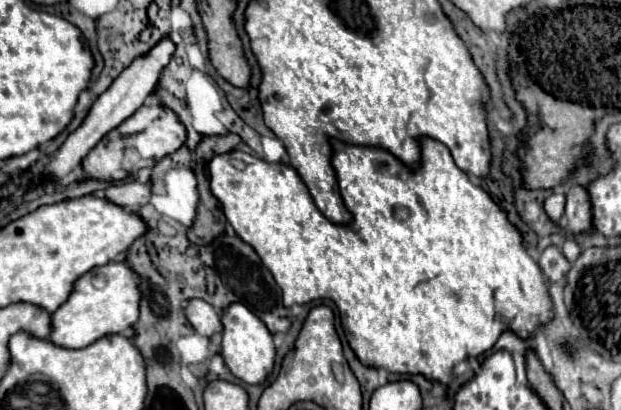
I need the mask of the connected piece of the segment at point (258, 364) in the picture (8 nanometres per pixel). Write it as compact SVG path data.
M229 305L227 311L221 317L223 321L223 343L221 343L221 357L225 359L225 365L229 371L249 383L249 385L261 385L271 375L275 367L275 345L273 335L269 333L267 325L251 313L245 305Z

